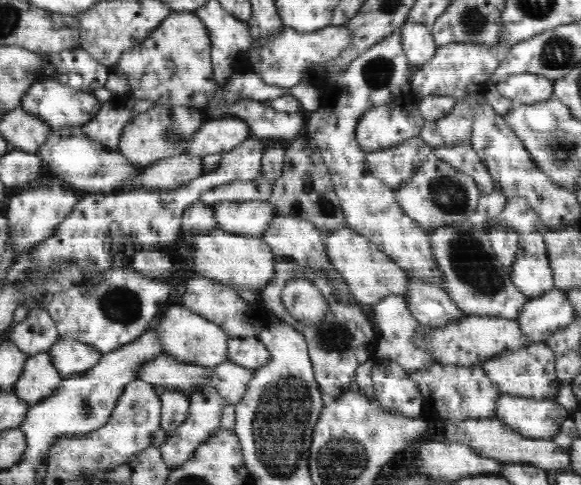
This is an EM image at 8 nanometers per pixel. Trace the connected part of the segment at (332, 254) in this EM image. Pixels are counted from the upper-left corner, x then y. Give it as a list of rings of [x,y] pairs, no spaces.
[[[342,227],[328,232],[326,250],[331,263],[348,282],[355,301],[360,304],[376,305],[382,298],[389,295],[403,295],[410,285],[411,278],[402,267],[399,267],[380,245],[358,234],[358,232]]]

